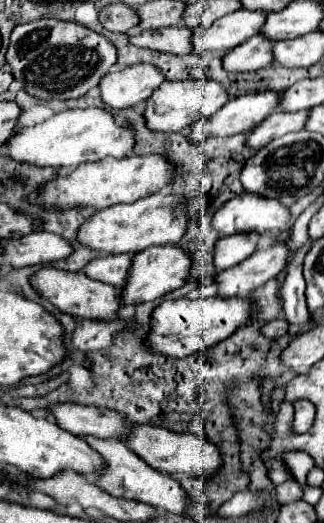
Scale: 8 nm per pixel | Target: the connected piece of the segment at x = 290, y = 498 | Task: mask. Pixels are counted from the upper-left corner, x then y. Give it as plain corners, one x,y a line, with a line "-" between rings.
285,464
285,468
287,468
287,472
291,474
291,478
289,478
289,480
287,480
286,482
281,482
281,484
275,484
275,492
277,492
277,498
279,498
279,502
281,502
281,504
289,504
291,502
300,500
302,499
303,495
299,483
293,477
292,472
291,470
289,470
289,466
287,466
287,464

